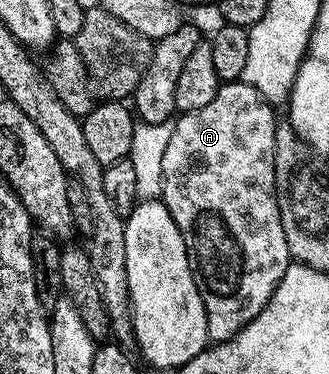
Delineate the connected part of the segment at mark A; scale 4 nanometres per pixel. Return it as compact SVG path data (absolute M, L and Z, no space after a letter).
M244 80L226 82L218 85L215 100L211 100L211 104L206 104L195 112L181 114L173 122L171 140L167 144L167 152L163 152L163 184L161 185L159 198L171 212L171 216L183 236L185 246L189 249L189 260L193 263L197 287L203 296L203 304L207 312L209 340L213 344L227 342L229 339L234 338L243 327L251 324L251 320L255 320L255 316L259 316L259 312L263 312L263 308L271 300L275 288L283 280L287 268L291 265L289 249L287 248L287 236L283 232L283 224L281 223L281 209L277 203L275 140L277 139L279 119L273 114L276 114L274 107L270 106L269 101L259 91L251 88L251 84L247 84Z

